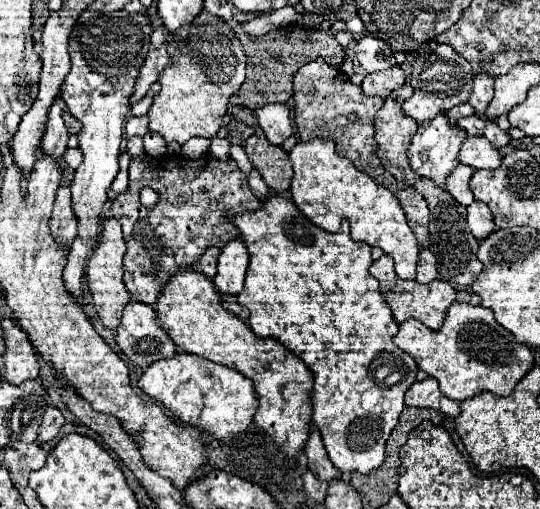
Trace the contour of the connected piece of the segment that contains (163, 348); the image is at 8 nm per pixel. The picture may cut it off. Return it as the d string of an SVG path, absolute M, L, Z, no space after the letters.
M129 302L125 306L115 340L123 354L139 366L177 354L177 346L157 324L157 312L149 304Z

